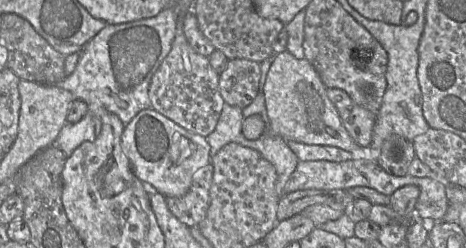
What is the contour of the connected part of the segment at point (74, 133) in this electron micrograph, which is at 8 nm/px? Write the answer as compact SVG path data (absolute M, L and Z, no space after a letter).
M87 113L80 121L76 123L66 123L55 143L68 158L73 151L83 142L93 142L96 139L94 132L93 114Z

